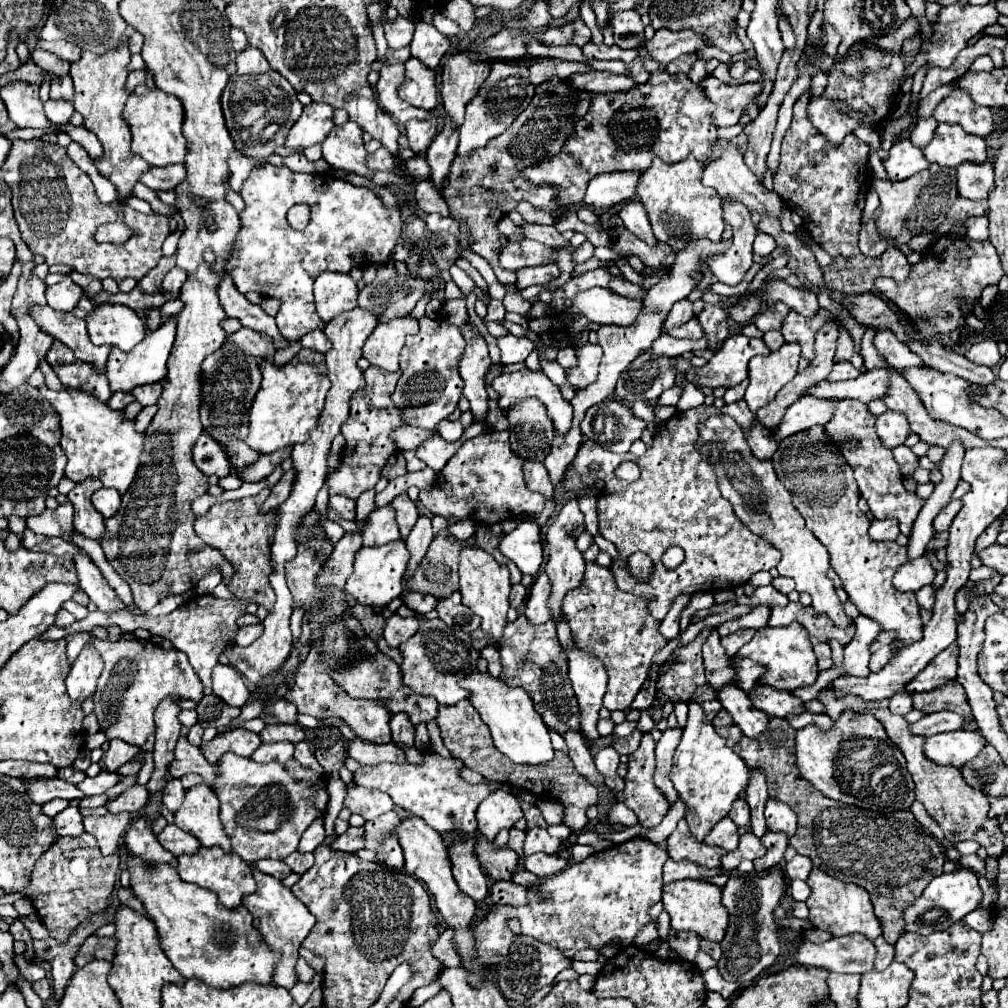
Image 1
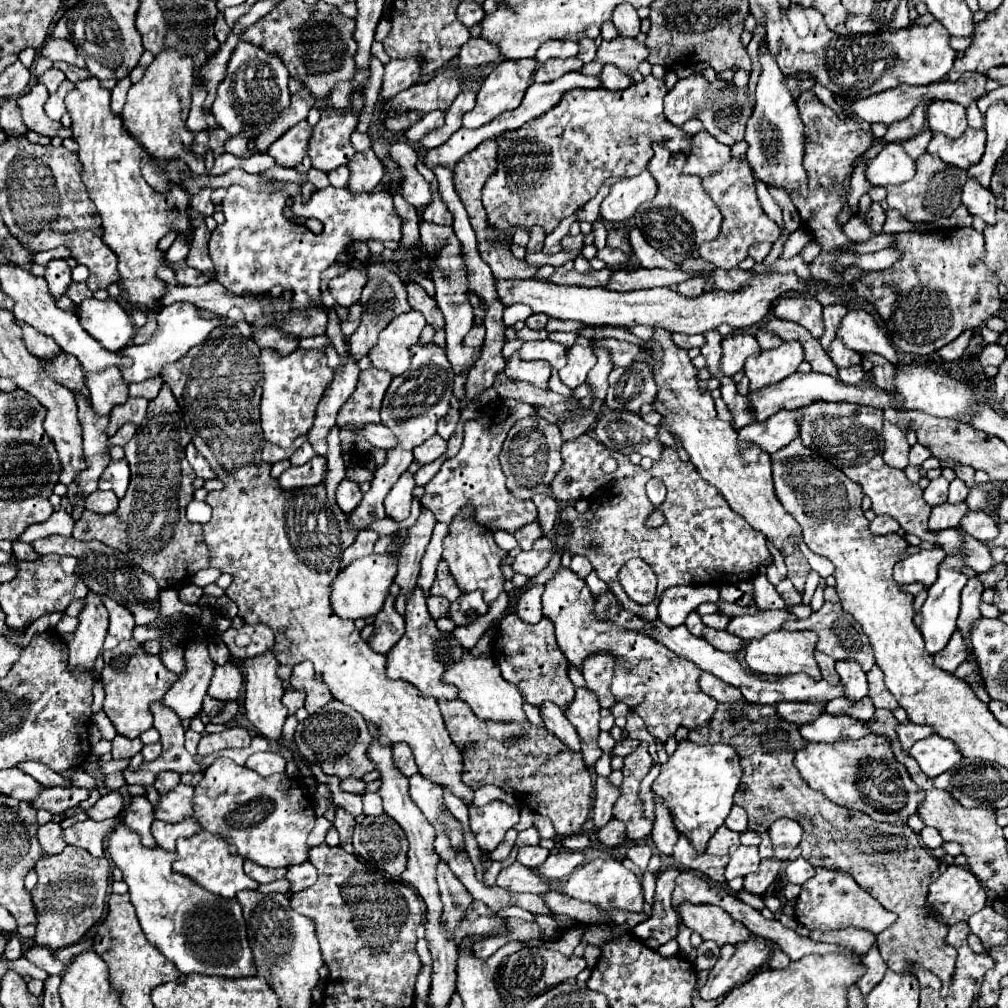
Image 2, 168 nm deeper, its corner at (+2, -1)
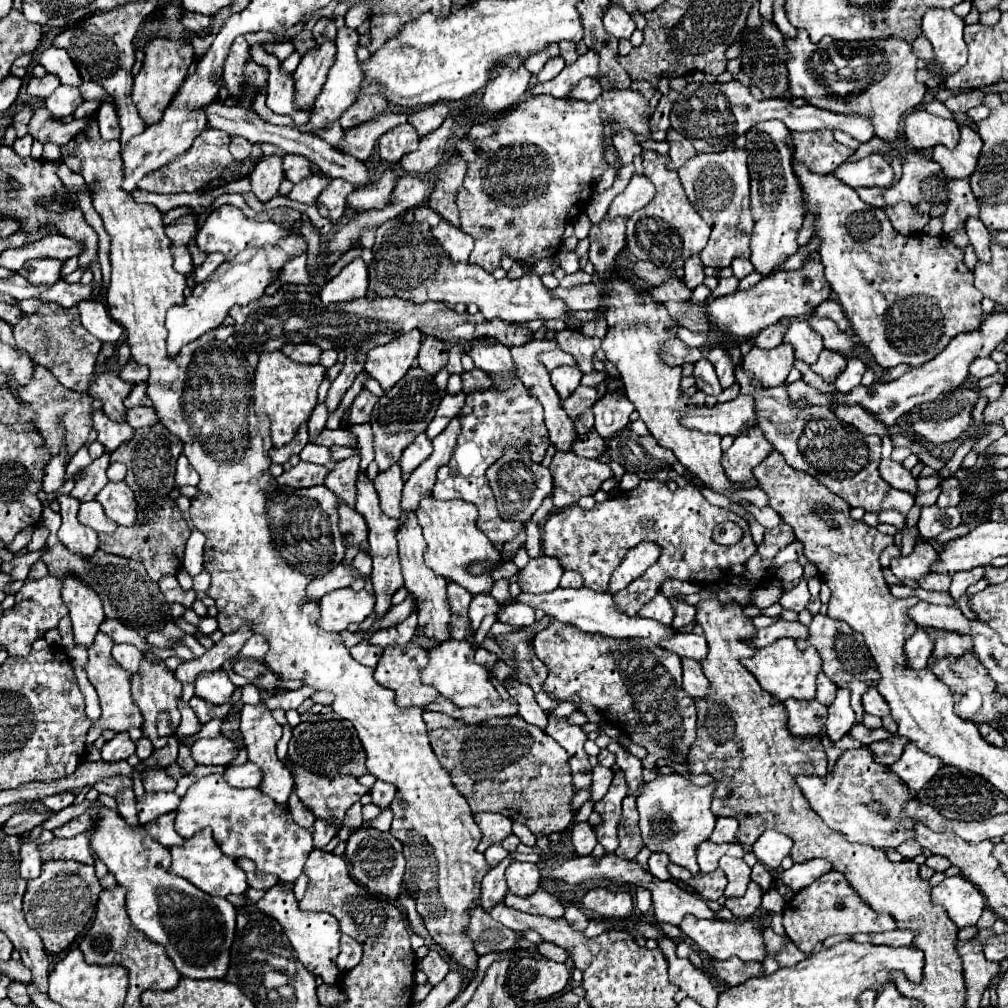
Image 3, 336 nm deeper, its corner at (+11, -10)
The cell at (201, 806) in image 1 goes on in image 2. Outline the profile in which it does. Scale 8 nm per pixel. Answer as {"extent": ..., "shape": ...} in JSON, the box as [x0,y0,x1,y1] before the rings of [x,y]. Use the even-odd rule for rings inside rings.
{"extent":[155,784,193,822],"shape":[[[177,784],[173,790],[159,796],[159,802],[155,806],[155,818],[163,822],[179,822],[187,816],[193,816],[191,798],[193,786]]]}

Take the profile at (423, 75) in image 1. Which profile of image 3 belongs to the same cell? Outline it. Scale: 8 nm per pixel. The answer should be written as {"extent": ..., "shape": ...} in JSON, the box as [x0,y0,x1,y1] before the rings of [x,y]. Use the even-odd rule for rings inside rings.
{"extent":[378,129,418,161],"shape":[[[390,129],[378,141],[380,157],[384,161],[398,161],[402,155],[414,151],[418,147],[418,133],[414,129]]]}

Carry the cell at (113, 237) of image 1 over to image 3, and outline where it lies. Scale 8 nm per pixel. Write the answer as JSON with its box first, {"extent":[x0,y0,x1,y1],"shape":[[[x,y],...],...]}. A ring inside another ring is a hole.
{"extent":[62,119,490,971],"shape":[[[92,119],[86,131],[78,133],[78,137],[74,137],[66,147],[62,147],[62,163],[66,163],[74,173],[82,175],[82,177],[86,179],[86,183],[88,183],[88,185],[94,185],[92,205],[94,205],[94,209],[98,211],[98,215],[102,217],[102,221],[104,221],[104,229],[106,229],[106,233],[110,235],[112,283],[110,283],[110,287],[108,287],[108,295],[106,295],[106,301],[108,301],[108,313],[110,313],[110,317],[112,317],[114,321],[118,321],[118,323],[126,329],[126,333],[128,333],[128,343],[130,343],[130,349],[132,349],[132,357],[134,357],[140,365],[148,365],[148,369],[150,369],[150,379],[148,379],[148,397],[152,399],[154,409],[156,409],[156,413],[158,413],[160,421],[170,429],[170,433],[172,433],[172,435],[176,435],[176,437],[184,443],[184,455],[188,457],[190,465],[192,465],[192,467],[198,471],[198,475],[200,475],[200,483],[198,483],[200,495],[192,499],[190,515],[192,515],[192,521],[194,521],[196,529],[200,529],[200,531],[206,535],[204,567],[208,569],[208,573],[210,573],[210,577],[212,577],[212,583],[210,583],[208,595],[216,601],[216,607],[218,607],[218,629],[220,629],[222,633],[234,633],[234,629],[240,629],[242,625],[250,625],[254,633],[258,633],[258,635],[266,637],[266,641],[270,643],[270,651],[266,653],[264,663],[266,663],[266,665],[268,665],[268,667],[270,667],[270,669],[272,669],[280,679],[302,679],[302,681],[306,681],[306,685],[310,685],[310,687],[314,687],[314,689],[326,689],[326,691],[334,693],[334,703],[332,703],[330,707],[334,709],[334,713],[338,713],[342,719],[348,719],[348,721],[354,725],[354,729],[356,729],[356,733],[358,733],[358,737],[360,737],[360,741],[362,741],[362,747],[364,747],[364,751],[366,751],[366,767],[368,767],[368,773],[376,775],[376,777],[378,777],[378,779],[382,779],[382,781],[394,783],[394,785],[396,785],[396,789],[398,789],[398,793],[396,793],[394,801],[390,803],[390,809],[392,809],[392,813],[394,813],[394,821],[392,821],[392,829],[390,829],[390,833],[392,833],[396,839],[400,839],[400,841],[402,841],[402,845],[404,845],[404,857],[406,857],[406,861],[408,861],[408,863],[406,863],[406,873],[404,873],[404,885],[406,885],[406,889],[410,891],[410,895],[416,899],[416,903],[418,903],[418,913],[422,915],[422,919],[424,919],[424,923],[426,923],[428,933],[432,935],[434,943],[438,943],[438,945],[440,945],[440,947],[442,947],[442,949],[444,949],[444,951],[446,951],[446,953],[448,953],[456,963],[460,963],[462,967],[466,967],[466,969],[474,971],[474,969],[476,969],[478,955],[476,955],[476,951],[474,951],[472,941],[464,935],[464,927],[468,925],[466,909],[470,909],[470,907],[474,905],[474,901],[480,897],[480,883],[482,883],[482,877],[484,877],[484,875],[488,873],[488,869],[490,869],[490,865],[486,862],[484,854],[478,853],[477,851],[480,837],[482,837],[480,827],[478,827],[478,823],[472,819],[472,813],[470,813],[470,807],[468,807],[466,799],[458,793],[458,789],[454,789],[454,783],[450,781],[450,773],[446,773],[446,769],[442,769],[442,765],[440,765],[438,757],[434,757],[434,751],[430,749],[428,729],[426,729],[426,723],[422,721],[422,709],[418,709],[418,707],[398,707],[398,705],[396,705],[396,697],[394,697],[394,693],[392,693],[390,689],[384,689],[382,685],[378,685],[378,683],[374,681],[374,677],[372,677],[372,675],[374,675],[374,669],[364,667],[364,665],[360,665],[358,661],[354,661],[354,659],[352,659],[350,651],[344,647],[342,637],[340,637],[338,633],[326,633],[324,629],[318,629],[318,605],[314,605],[312,601],[306,601],[306,585],[308,585],[312,579],[322,577],[322,575],[326,575],[330,569],[334,569],[334,567],[344,559],[344,553],[346,553],[346,533],[342,533],[342,531],[340,531],[340,525],[338,525],[338,499],[336,499],[336,495],[334,495],[334,493],[330,493],[330,489],[326,489],[324,485],[314,485],[314,487],[306,487],[306,489],[292,489],[292,487],[284,487],[284,491],[278,491],[278,485],[274,485],[274,479],[272,479],[272,477],[270,477],[270,473],[268,473],[268,467],[270,467],[270,463],[272,463],[272,461],[270,461],[270,457],[268,457],[268,451],[272,449],[272,441],[270,441],[270,435],[268,435],[268,421],[264,421],[264,425],[258,421],[258,417],[256,417],[256,407],[254,407],[254,399],[252,399],[254,367],[246,361],[244,351],[240,351],[240,349],[238,349],[238,345],[236,345],[236,341],[234,341],[234,329],[232,329],[232,327],[218,327],[218,329],[214,329],[214,331],[210,331],[210,333],[204,333],[202,337],[198,337],[196,341],[192,341],[190,345],[186,345],[186,347],[184,347],[176,357],[166,357],[166,335],[168,335],[168,333],[166,333],[166,327],[164,327],[164,315],[166,315],[166,311],[168,311],[174,303],[182,303],[182,301],[184,301],[186,277],[184,277],[184,275],[180,275],[178,271],[174,271],[174,267],[172,267],[172,263],[174,263],[174,257],[172,257],[172,241],[170,241],[170,239],[166,237],[166,233],[164,233],[162,213],[160,213],[154,205],[136,203],[136,201],[134,201],[134,197],[132,197],[132,193],[122,189],[122,177],[124,177],[124,173],[122,173],[120,143],[118,143],[118,141],[104,141],[104,139],[100,137],[100,133],[98,133],[98,123]]]}

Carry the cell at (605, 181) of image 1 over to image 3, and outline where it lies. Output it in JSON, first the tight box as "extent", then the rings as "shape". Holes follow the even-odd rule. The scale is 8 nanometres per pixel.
{"extent":[606,175,656,221],"shape":[[[634,175],[628,187],[620,195],[616,195],[614,201],[610,203],[606,219],[614,221],[618,217],[630,217],[630,213],[648,205],[654,199],[654,195],[656,195],[656,189],[650,183],[650,179],[644,175]]]}

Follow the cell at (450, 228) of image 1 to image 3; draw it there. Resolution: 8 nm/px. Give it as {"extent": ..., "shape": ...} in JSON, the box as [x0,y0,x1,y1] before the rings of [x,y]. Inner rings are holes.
{"extent":[414,207,442,227],"shape":[[[416,207],[414,217],[418,223],[428,223],[430,227],[434,227],[442,221],[442,217],[438,217],[438,213],[434,213],[430,207]]]}

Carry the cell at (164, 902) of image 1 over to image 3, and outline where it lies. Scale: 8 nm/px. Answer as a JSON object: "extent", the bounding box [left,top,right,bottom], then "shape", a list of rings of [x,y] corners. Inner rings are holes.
{"extent":[92,807,236,979],"shape":[[[102,807],[100,813],[100,823],[96,825],[92,833],[92,849],[98,855],[98,859],[108,867],[108,871],[116,877],[116,883],[126,887],[126,911],[132,921],[132,925],[142,931],[148,941],[158,943],[166,949],[168,957],[176,965],[178,973],[182,977],[190,979],[224,979],[228,973],[230,965],[230,945],[234,939],[234,929],[236,929],[236,909],[228,899],[222,897],[212,897],[208,893],[198,891],[194,885],[190,885],[186,879],[172,875],[168,871],[170,867],[170,851],[162,845],[158,845],[146,831],[144,827],[138,827],[132,831],[122,817],[112,811]]]}

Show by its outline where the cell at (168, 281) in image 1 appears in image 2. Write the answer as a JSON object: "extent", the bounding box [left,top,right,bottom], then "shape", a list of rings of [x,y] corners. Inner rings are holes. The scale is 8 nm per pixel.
{"extent":[175,268,211,286],"shape":[[[195,268],[177,270],[175,276],[177,276],[179,284],[183,284],[183,286],[203,286],[203,284],[207,284],[207,282],[211,280],[211,278],[207,278],[207,274],[199,272],[199,270],[195,270]]]}

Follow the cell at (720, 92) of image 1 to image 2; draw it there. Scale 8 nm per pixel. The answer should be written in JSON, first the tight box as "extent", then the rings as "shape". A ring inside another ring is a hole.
{"extent":[665,74,709,126],"shape":[[[701,74],[679,80],[665,96],[665,118],[675,126],[683,126],[689,118],[695,118],[705,106],[705,96],[709,94],[707,88],[709,82]]]}

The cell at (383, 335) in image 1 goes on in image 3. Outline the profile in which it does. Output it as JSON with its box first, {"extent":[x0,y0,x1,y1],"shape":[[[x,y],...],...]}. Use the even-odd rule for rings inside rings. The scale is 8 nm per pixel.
{"extent":[366,329,420,391],"shape":[[[412,329],[368,351],[366,373],[374,377],[384,391],[392,389],[410,369],[420,347],[420,331]]]}

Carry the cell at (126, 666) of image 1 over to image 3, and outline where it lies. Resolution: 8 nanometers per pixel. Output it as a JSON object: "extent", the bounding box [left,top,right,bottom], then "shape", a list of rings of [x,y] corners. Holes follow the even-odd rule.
{"extent":[86,633,144,745],"shape":[[[98,633],[98,637],[94,639],[94,645],[90,647],[88,651],[88,665],[86,665],[86,673],[88,673],[88,679],[90,683],[94,685],[96,693],[98,693],[98,699],[100,699],[100,705],[102,705],[102,717],[92,724],[86,735],[86,745],[93,745],[102,734],[102,729],[112,729],[114,733],[126,733],[130,727],[142,727],[144,719],[142,719],[142,713],[140,709],[134,705],[132,701],[132,695],[130,695],[130,673],[126,673],[126,669],[122,669],[114,657],[110,655],[110,649],[112,649],[114,641],[104,635],[104,633]]]}

